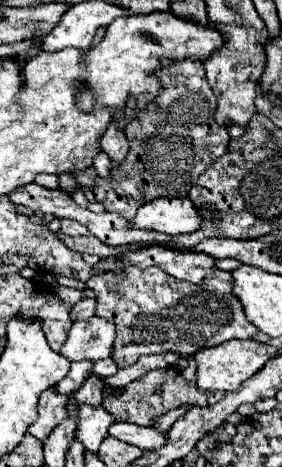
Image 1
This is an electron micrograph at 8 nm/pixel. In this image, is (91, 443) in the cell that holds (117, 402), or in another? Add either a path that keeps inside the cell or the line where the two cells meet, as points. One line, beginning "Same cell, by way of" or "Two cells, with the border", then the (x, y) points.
Two cells, with the border (103, 404), (103, 406), (107, 408), (107, 412), (109, 414), (112, 414), (112, 417), (114, 418), (115, 422)

